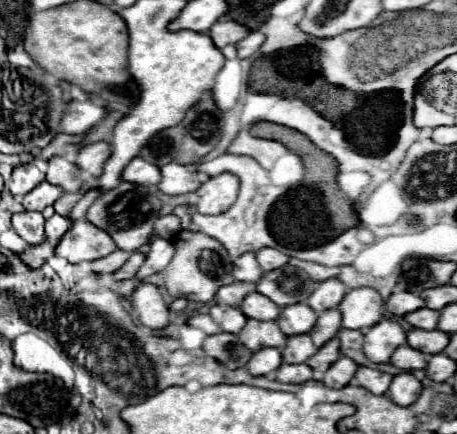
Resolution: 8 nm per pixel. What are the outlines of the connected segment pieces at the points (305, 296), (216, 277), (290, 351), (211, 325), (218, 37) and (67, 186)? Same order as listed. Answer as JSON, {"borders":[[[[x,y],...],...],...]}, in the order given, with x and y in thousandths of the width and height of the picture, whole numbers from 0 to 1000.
{"borders":[[[[632,608],[584,627],[562,654],[562,673],[615,710],[650,696],[672,696],[689,664],[694,654],[663,622]]],[[[396,530],[383,548],[383,590],[370,613],[352,627],[361,668],[379,687],[409,687],[427,696],[462,696],[470,687],[475,664],[510,650],[510,604],[488,571],[484,558],[444,539],[444,535],[414,535]]],[[[676,770],[637,774],[628,783],[624,806],[619,806],[619,834],[628,834],[628,839],[659,839],[676,820],[685,820],[685,811],[694,811],[694,802],[689,802],[689,793],[685,793]]],[[[444,719],[440,724],[427,724],[422,733],[414,733],[409,747],[422,751],[422,756],[444,760],[449,770],[475,770],[475,765],[484,765],[484,756],[470,751],[470,737],[457,724],[444,724]]],[[[492,41],[492,46],[479,46],[475,55],[466,55],[466,65],[457,65],[453,78],[462,83],[470,111],[484,115],[497,101],[519,101],[523,92],[532,92],[536,78],[540,78],[540,65]]],[[[116,359],[103,378],[103,419],[133,429],[142,442],[177,438],[177,392],[168,387],[168,378],[138,359]]]]}

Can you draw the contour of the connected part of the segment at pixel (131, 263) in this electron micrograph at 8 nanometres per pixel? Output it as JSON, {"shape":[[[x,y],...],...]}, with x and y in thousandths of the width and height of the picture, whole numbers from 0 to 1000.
{"shape":[[[291,581],[287,585],[287,594],[256,622],[256,627],[247,627],[247,641],[252,645],[274,645],[274,641],[291,641],[295,636],[295,627],[304,622],[304,613],[313,608],[313,599],[317,599],[317,590],[313,585],[304,585],[304,581]]]}

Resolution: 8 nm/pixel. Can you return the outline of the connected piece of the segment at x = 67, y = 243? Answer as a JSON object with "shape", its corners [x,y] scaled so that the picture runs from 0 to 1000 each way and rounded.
{"shape":[[[186,507],[164,512],[151,525],[151,535],[133,548],[129,567],[120,571],[120,585],[147,594],[155,608],[168,608],[182,599],[212,599],[252,576],[256,567],[247,562],[247,548],[230,530]]]}

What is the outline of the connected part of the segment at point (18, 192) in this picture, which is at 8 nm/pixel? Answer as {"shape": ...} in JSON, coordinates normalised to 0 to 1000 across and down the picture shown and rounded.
{"shape":[[[46,378],[28,392],[24,415],[20,415],[20,438],[28,452],[55,452],[68,442],[77,429],[85,429],[98,415],[98,401],[72,378]]]}

